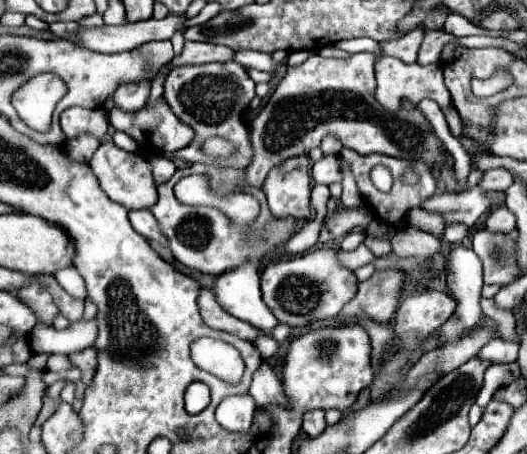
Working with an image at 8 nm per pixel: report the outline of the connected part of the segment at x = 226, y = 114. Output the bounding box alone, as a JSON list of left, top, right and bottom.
[165,62,255,168]

